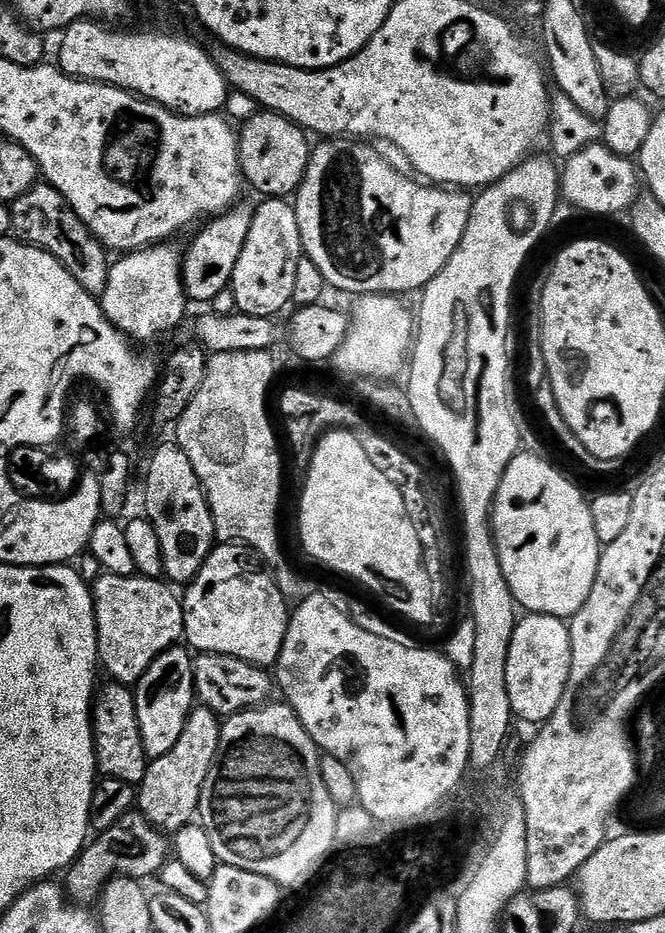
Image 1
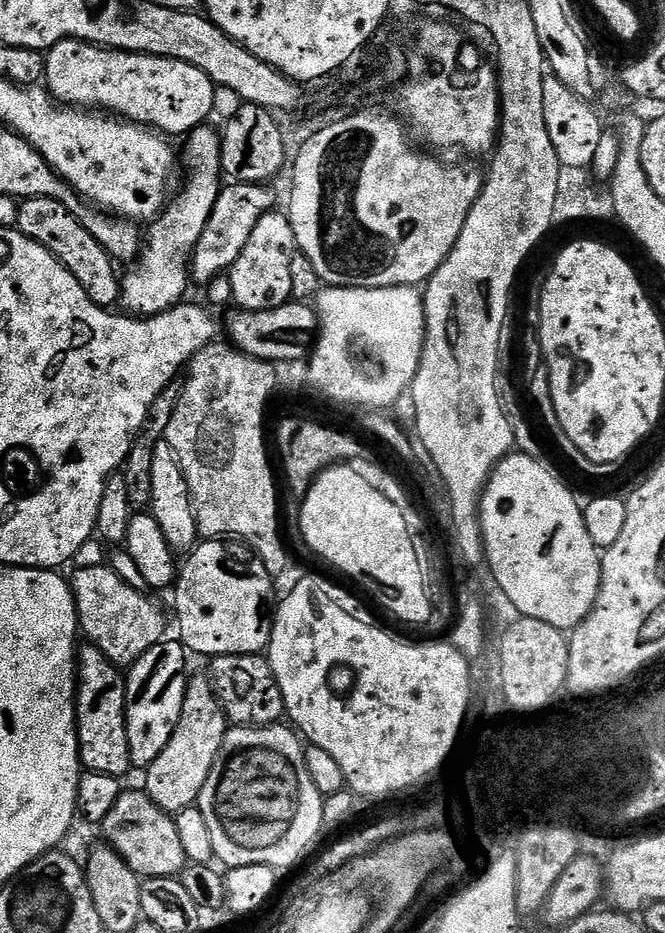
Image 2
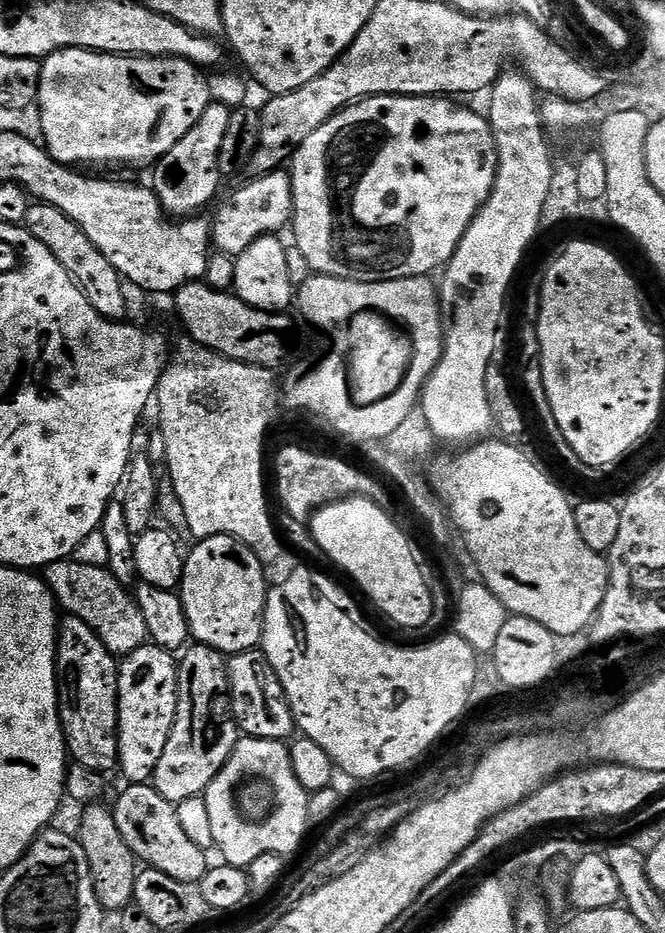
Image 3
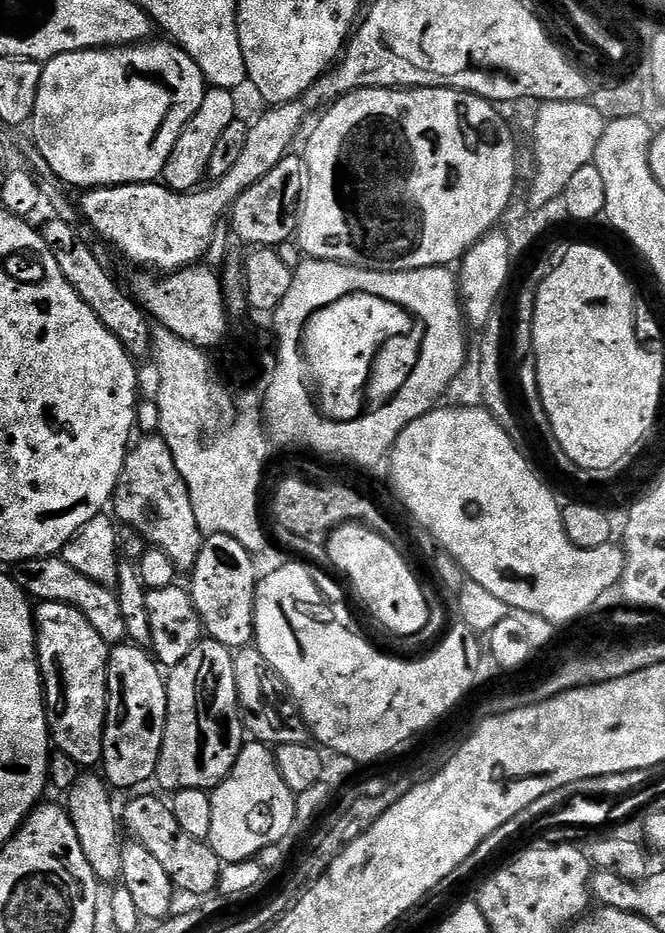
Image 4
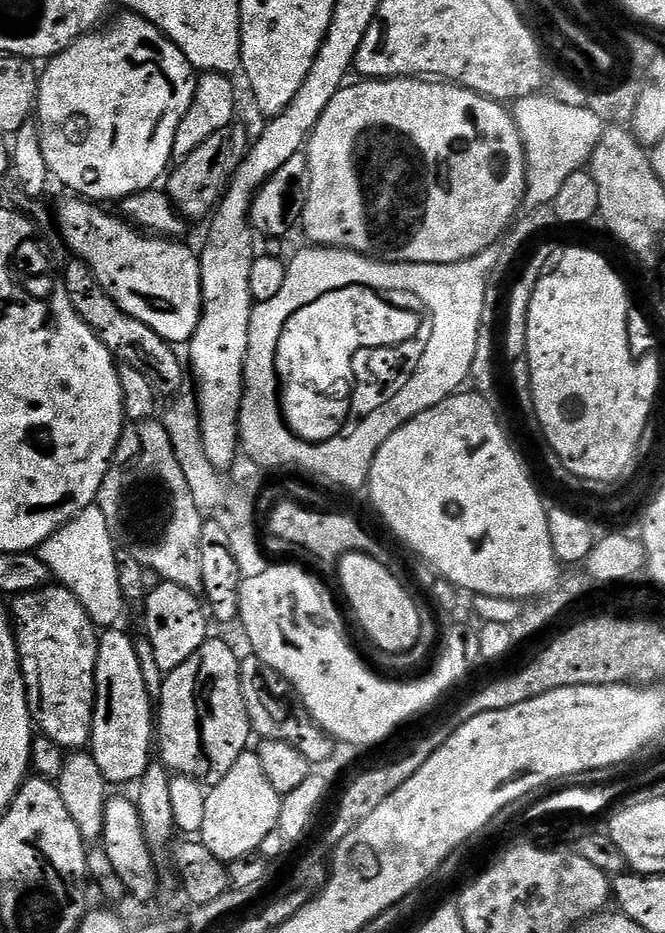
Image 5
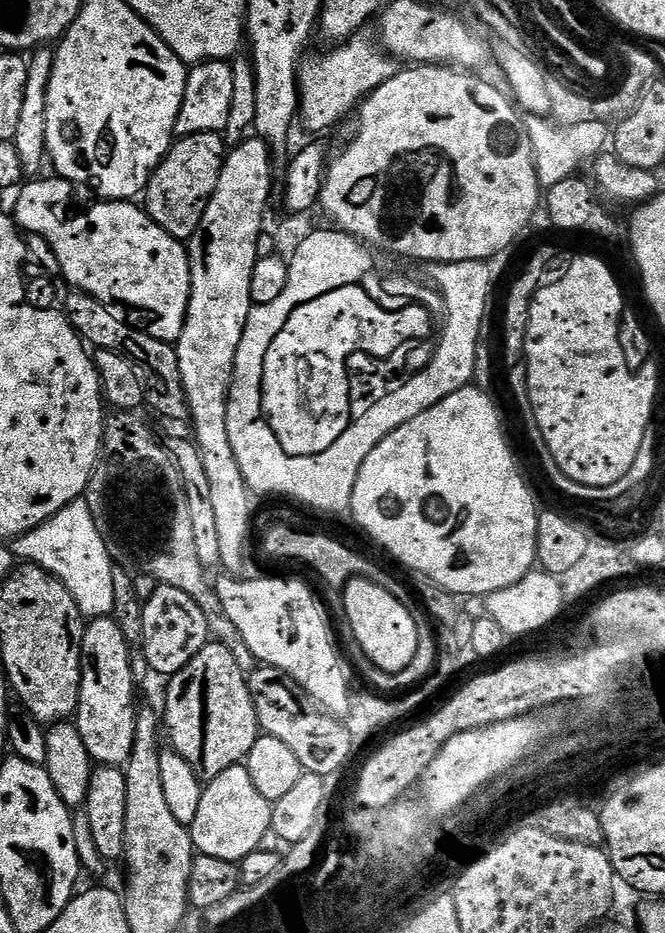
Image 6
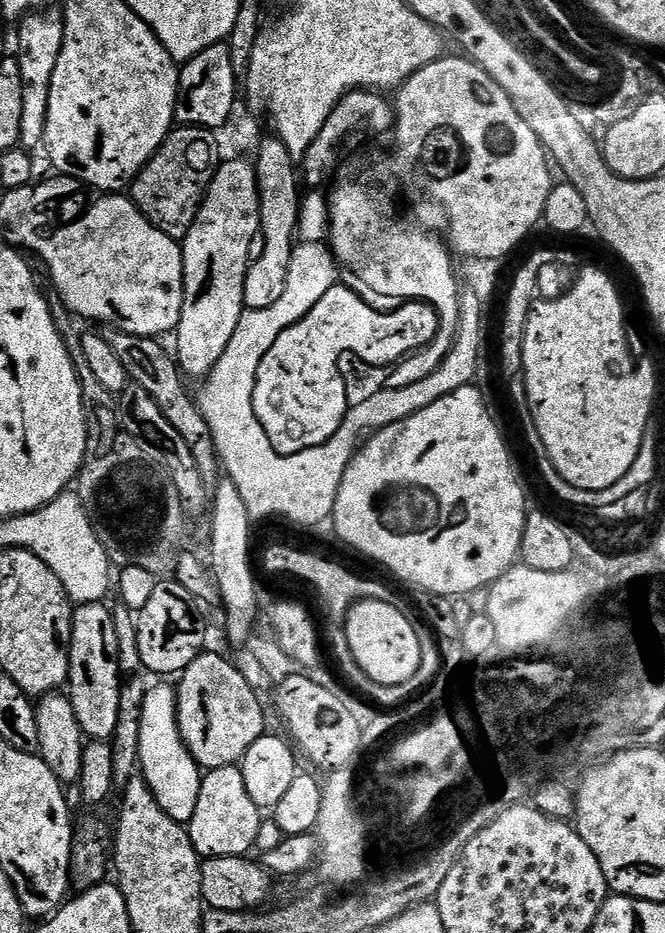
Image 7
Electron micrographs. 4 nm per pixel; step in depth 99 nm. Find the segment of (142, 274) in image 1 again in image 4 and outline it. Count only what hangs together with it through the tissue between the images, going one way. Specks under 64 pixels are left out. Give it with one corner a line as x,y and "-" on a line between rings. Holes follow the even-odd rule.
209,87
202,98
202,106
198,106
198,114
186,122
182,134
178,134
178,142
174,142
174,150
170,158
166,158
163,183
175,192
190,192
199,189
208,176
210,158
214,158
214,146
218,146
218,138
238,119
236,100
227,88

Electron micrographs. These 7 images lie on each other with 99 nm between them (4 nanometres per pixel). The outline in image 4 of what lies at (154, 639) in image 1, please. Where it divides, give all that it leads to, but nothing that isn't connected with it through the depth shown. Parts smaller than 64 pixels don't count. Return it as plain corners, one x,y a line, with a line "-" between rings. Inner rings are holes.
60,554
23,560
15,569
14,578
33,601
62,602
86,614
90,626
94,626
94,630
102,634
108,645
115,646
127,637
124,636
128,632
128,624
124,621
124,608
120,605
119,598
112,593
113,589
109,585
98,583
94,578
80,574

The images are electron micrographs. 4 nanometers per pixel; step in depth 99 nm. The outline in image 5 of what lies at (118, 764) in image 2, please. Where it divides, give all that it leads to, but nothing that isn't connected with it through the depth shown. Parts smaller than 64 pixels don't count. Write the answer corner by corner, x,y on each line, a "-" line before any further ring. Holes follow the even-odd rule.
63,586
39,588
15,597
10,604
10,615
33,725
39,735
59,748
87,749
92,742
96,705
98,628
79,598

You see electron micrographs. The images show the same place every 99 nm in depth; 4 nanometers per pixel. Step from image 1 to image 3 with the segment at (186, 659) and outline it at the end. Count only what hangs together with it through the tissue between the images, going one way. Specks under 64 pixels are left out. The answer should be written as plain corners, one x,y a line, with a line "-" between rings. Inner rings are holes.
154,643
143,644
138,650
123,657
119,661
120,677
118,678
118,765
119,775
125,776
128,784
147,784
151,781
154,770
158,766
158,758
162,758
162,750
166,750
166,738
170,738
170,730
174,726
176,707
178,706
178,690
180,689
180,673
178,660
165,648

